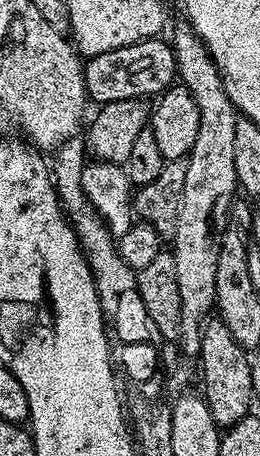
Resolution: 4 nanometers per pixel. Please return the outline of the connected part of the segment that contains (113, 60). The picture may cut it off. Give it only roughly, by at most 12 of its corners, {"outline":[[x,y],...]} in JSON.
{"outline":[[148,38],[88,59],[85,90],[104,104],[164,94],[172,45]]}

